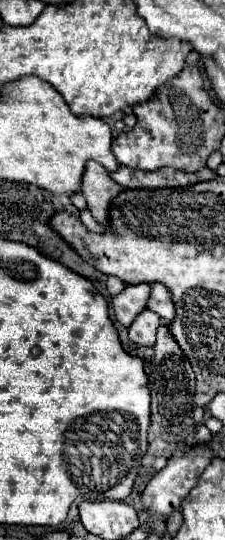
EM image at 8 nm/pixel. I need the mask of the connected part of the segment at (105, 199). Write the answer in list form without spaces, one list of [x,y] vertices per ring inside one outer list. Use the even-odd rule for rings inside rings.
[[[90,160],[86,164],[84,176],[82,176],[82,194],[86,196],[86,204],[88,204],[88,210],[92,212],[94,220],[100,222],[102,226],[106,226],[110,202],[120,190],[122,190],[122,186],[118,186],[110,178],[110,174],[104,166],[100,166],[94,160]]]

